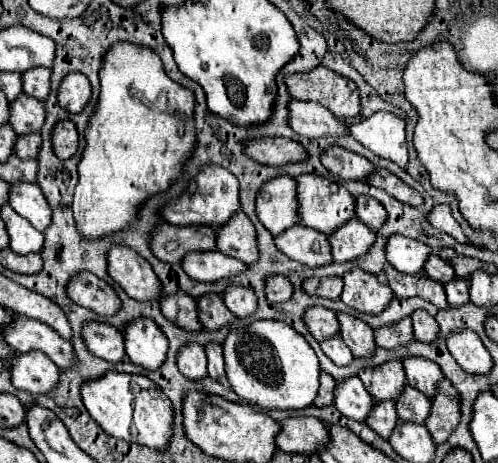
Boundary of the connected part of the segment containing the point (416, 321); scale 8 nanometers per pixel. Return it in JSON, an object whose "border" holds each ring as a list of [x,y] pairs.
{"border":[[[417,310],[413,316],[413,330],[415,330],[415,338],[419,342],[425,342],[425,344],[431,344],[439,338],[439,324],[435,322],[435,318],[427,312],[421,312]]]}

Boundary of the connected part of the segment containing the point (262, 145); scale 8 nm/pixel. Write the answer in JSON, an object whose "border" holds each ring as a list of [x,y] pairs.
{"border":[[[265,138],[259,142],[249,142],[245,146],[245,152],[249,158],[275,168],[291,162],[305,162],[309,158],[299,142],[285,140],[285,138],[275,138],[275,140]]]}

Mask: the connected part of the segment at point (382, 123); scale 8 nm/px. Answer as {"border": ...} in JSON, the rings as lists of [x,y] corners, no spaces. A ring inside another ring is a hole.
{"border":[[[375,112],[373,116],[351,124],[349,132],[373,154],[393,160],[401,168],[407,168],[407,142],[403,118],[391,112]]]}

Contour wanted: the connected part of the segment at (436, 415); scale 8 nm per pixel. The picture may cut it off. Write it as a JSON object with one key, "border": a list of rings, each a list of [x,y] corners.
{"border":[[[443,378],[441,384],[437,384],[437,396],[431,400],[431,414],[429,420],[425,422],[435,444],[443,444],[459,426],[461,422],[459,406],[461,406],[459,392],[447,378]]]}

